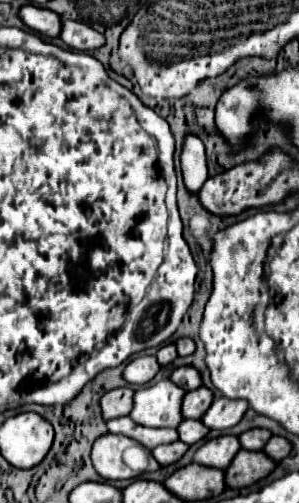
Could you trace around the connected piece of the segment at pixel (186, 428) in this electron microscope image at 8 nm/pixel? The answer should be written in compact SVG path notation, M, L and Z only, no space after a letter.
M184 420L180 426L178 426L178 434L180 434L180 440L186 442L186 444L196 444L198 440L202 440L210 430L200 422L200 420Z

